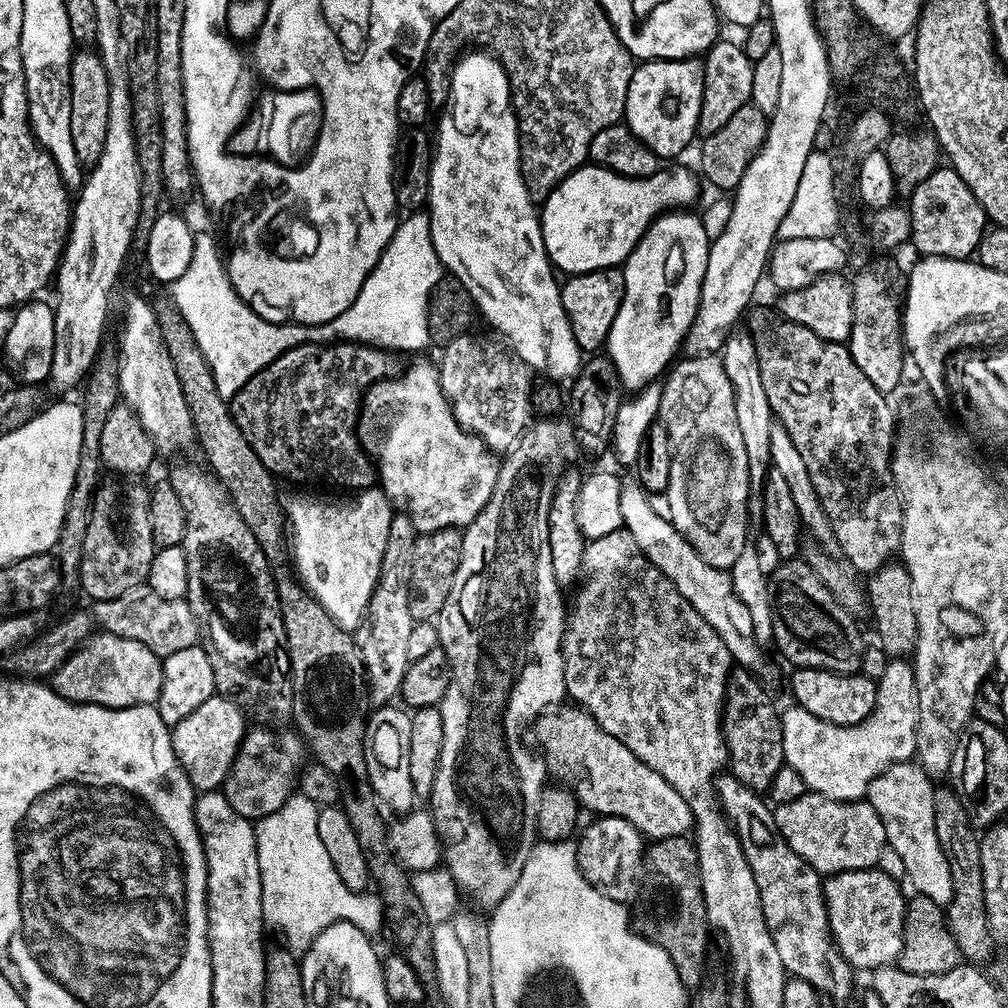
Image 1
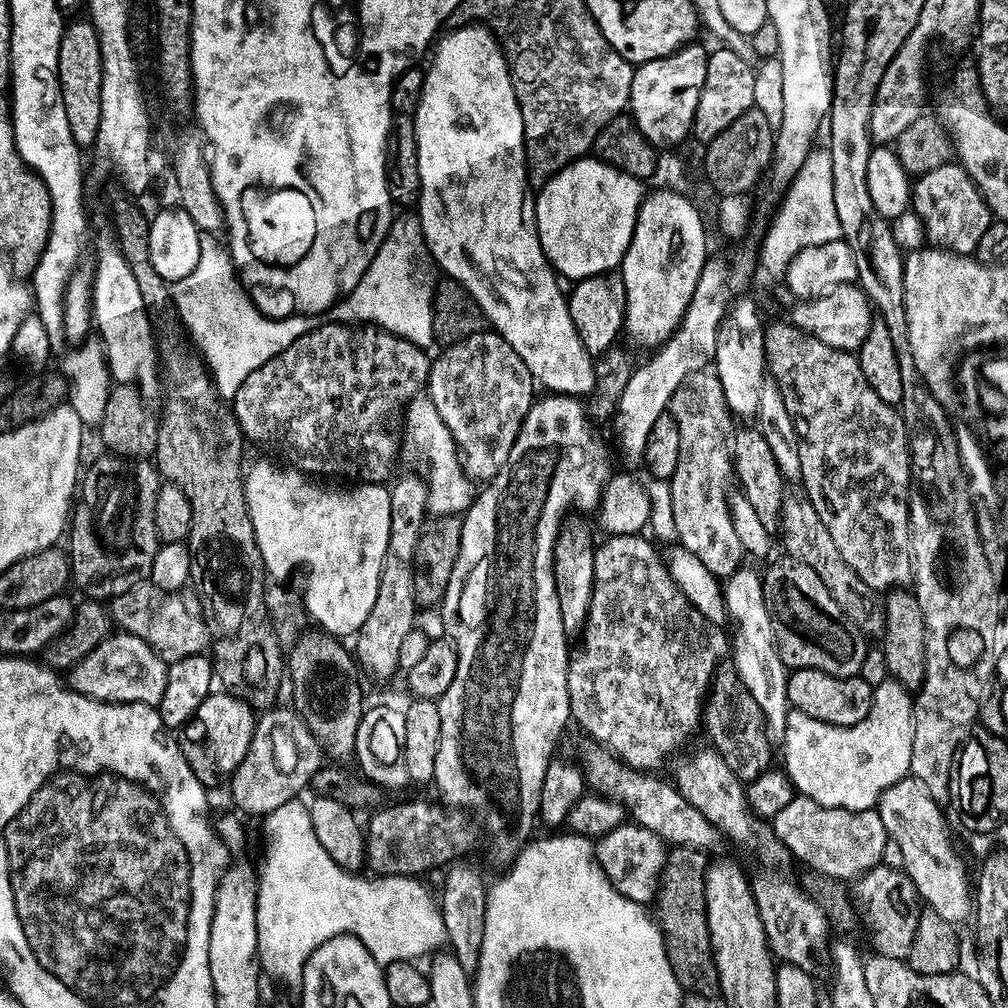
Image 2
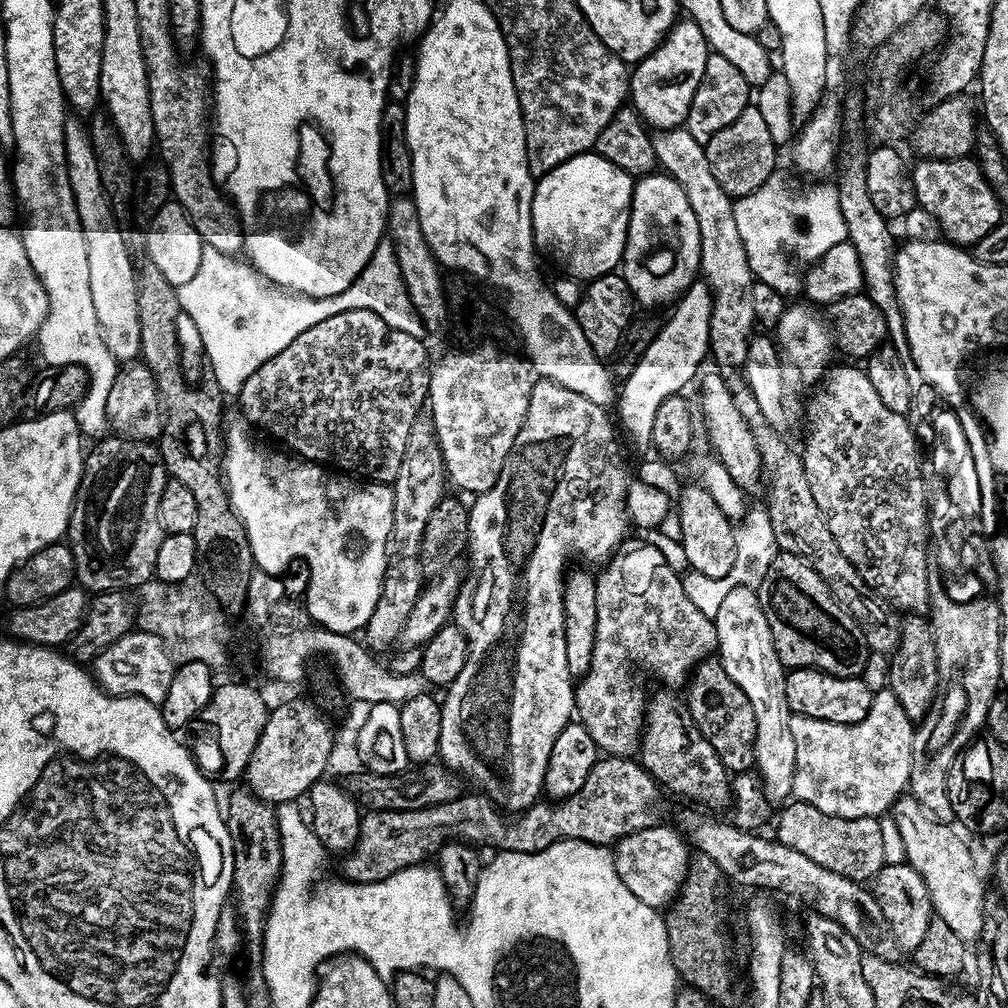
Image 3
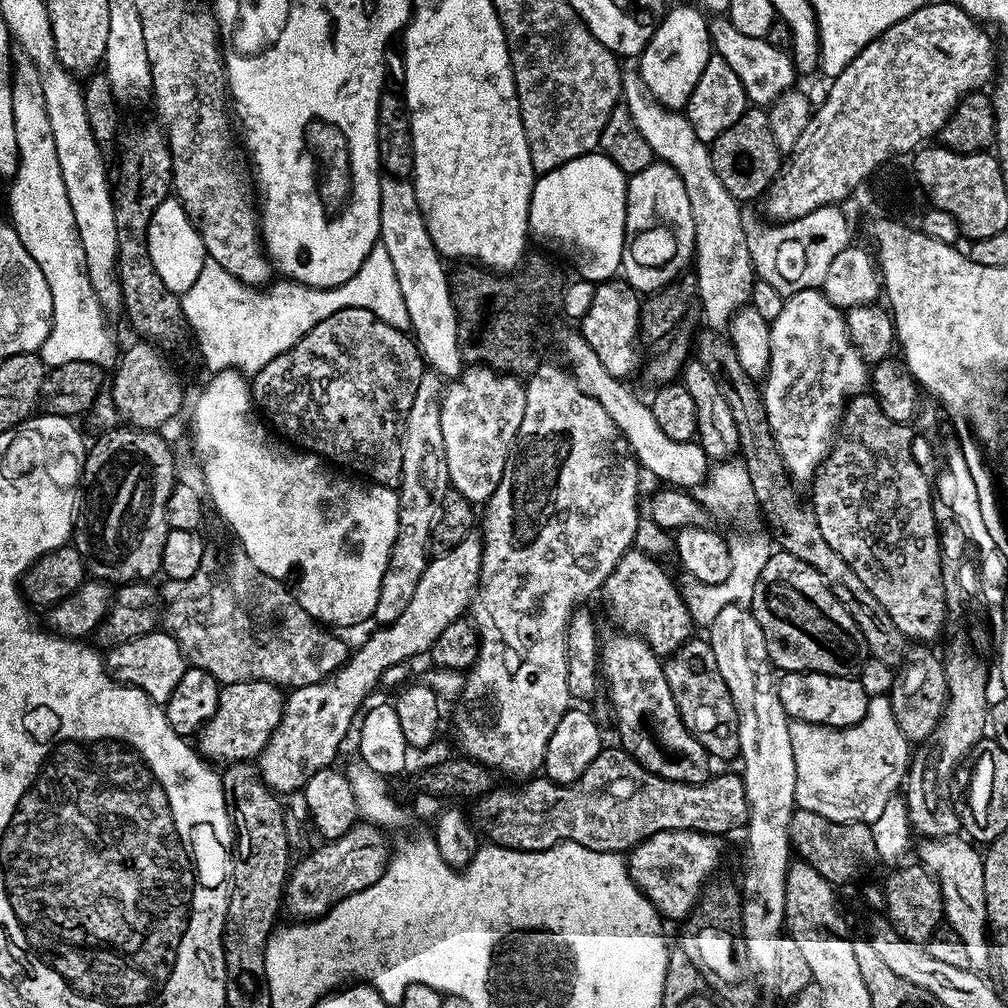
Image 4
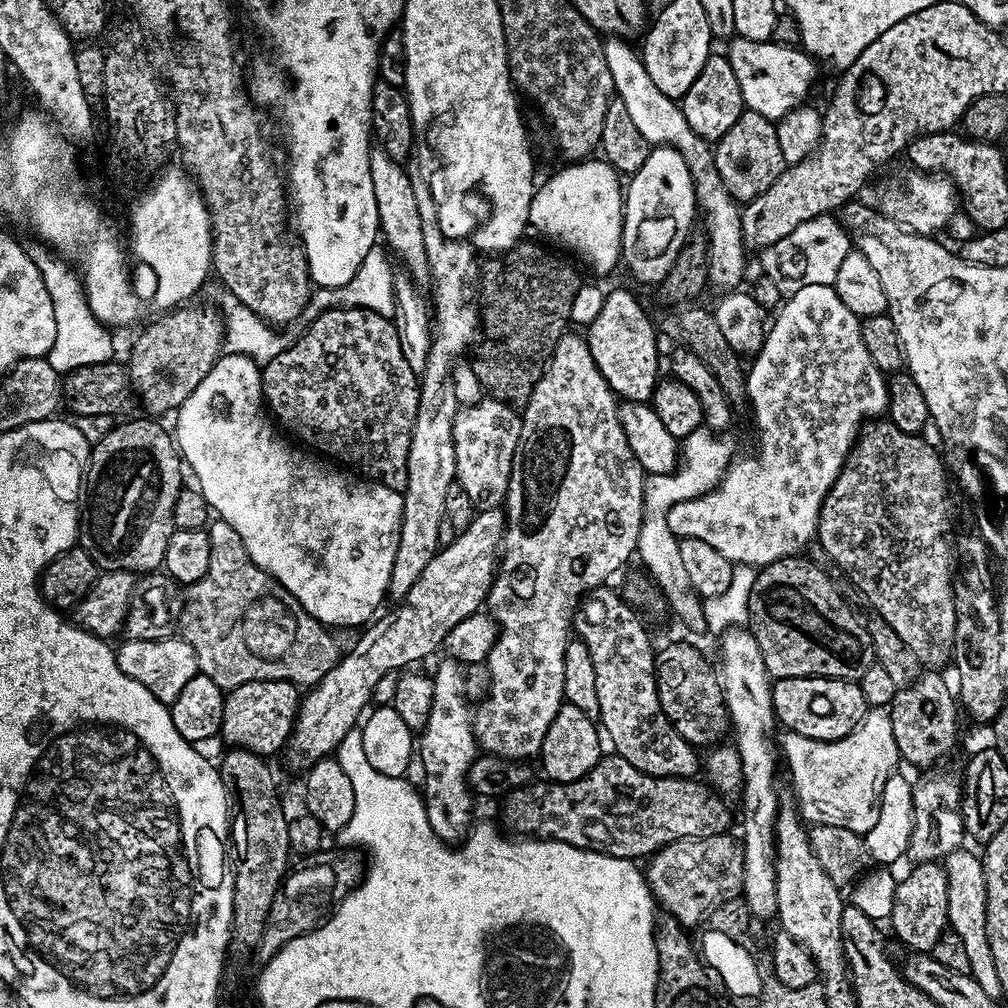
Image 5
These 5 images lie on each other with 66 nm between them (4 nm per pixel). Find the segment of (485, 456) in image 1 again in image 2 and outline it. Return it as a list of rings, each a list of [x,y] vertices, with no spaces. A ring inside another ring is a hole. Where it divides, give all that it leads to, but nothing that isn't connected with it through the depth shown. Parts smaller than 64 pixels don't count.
[[[424,394],[415,396],[403,409],[402,415],[404,415],[403,443],[405,440],[405,442],[424,459],[424,464],[428,467],[428,474],[426,473],[426,483],[428,485],[427,511],[431,513],[432,516],[454,516],[467,512],[468,507],[472,505],[474,499],[474,488],[472,492],[474,484],[463,470],[462,457],[454,442],[454,438],[450,434],[450,430],[446,430],[446,422],[442,422],[442,418],[438,414],[434,402],[428,399],[427,395]]]

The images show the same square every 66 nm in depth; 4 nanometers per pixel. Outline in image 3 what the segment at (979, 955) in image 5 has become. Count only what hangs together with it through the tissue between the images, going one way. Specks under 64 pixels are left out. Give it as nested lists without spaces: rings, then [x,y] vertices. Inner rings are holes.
[[[910,794],[901,796],[892,805],[890,819],[902,834],[902,842],[906,846],[906,863],[918,870],[922,882],[926,882],[933,913],[942,922],[946,922],[946,926],[950,926],[958,938],[965,942],[979,941],[986,889],[976,873],[976,860],[967,842],[959,836],[961,833],[952,824],[942,824],[932,819]]]

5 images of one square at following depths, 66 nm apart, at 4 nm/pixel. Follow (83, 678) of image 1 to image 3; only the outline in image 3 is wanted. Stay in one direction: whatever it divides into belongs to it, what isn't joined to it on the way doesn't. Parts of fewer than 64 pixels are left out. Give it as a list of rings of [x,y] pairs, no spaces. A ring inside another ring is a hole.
[[[133,630],[126,633],[114,646],[102,650],[90,665],[97,684],[110,696],[140,696],[159,706],[170,690],[174,671],[174,657],[162,641],[154,634]]]

